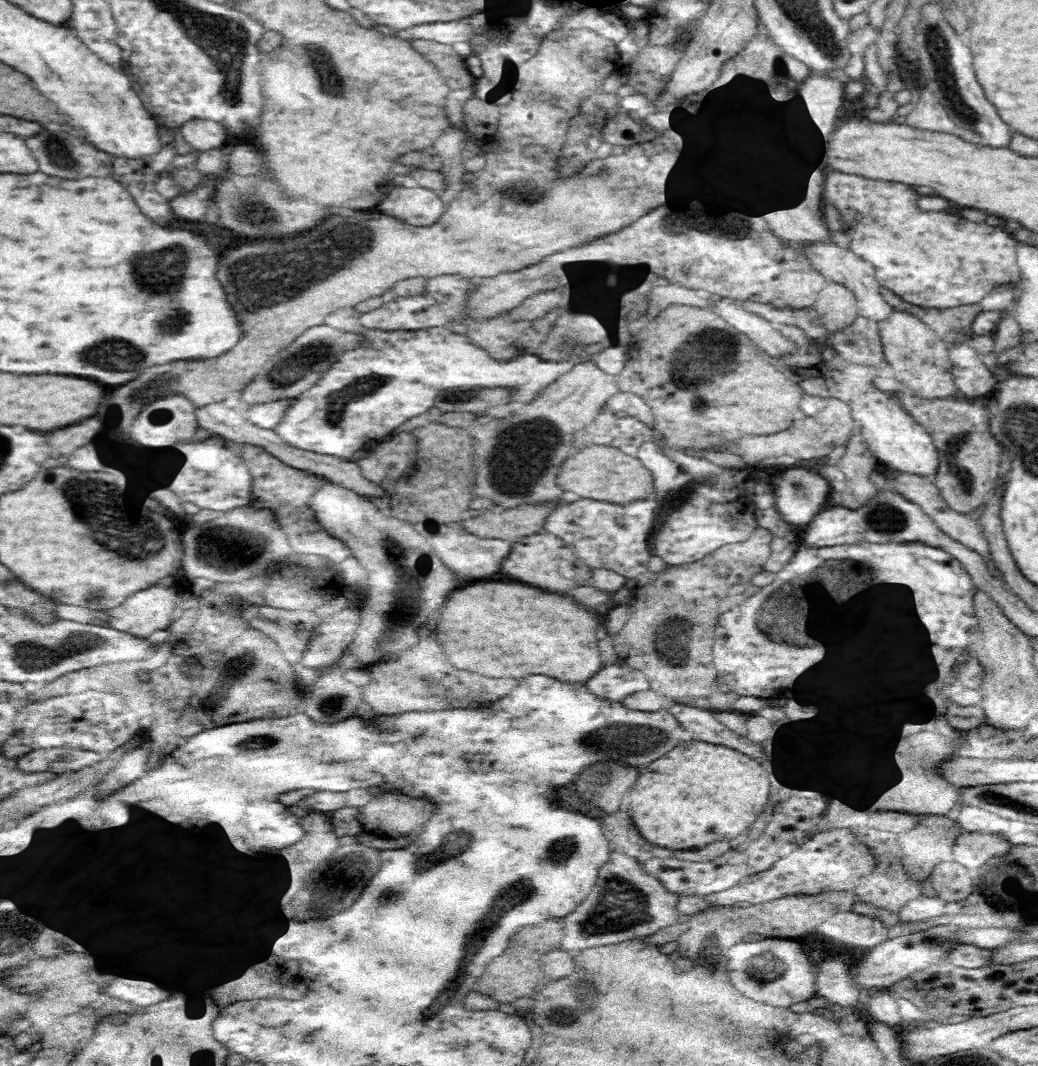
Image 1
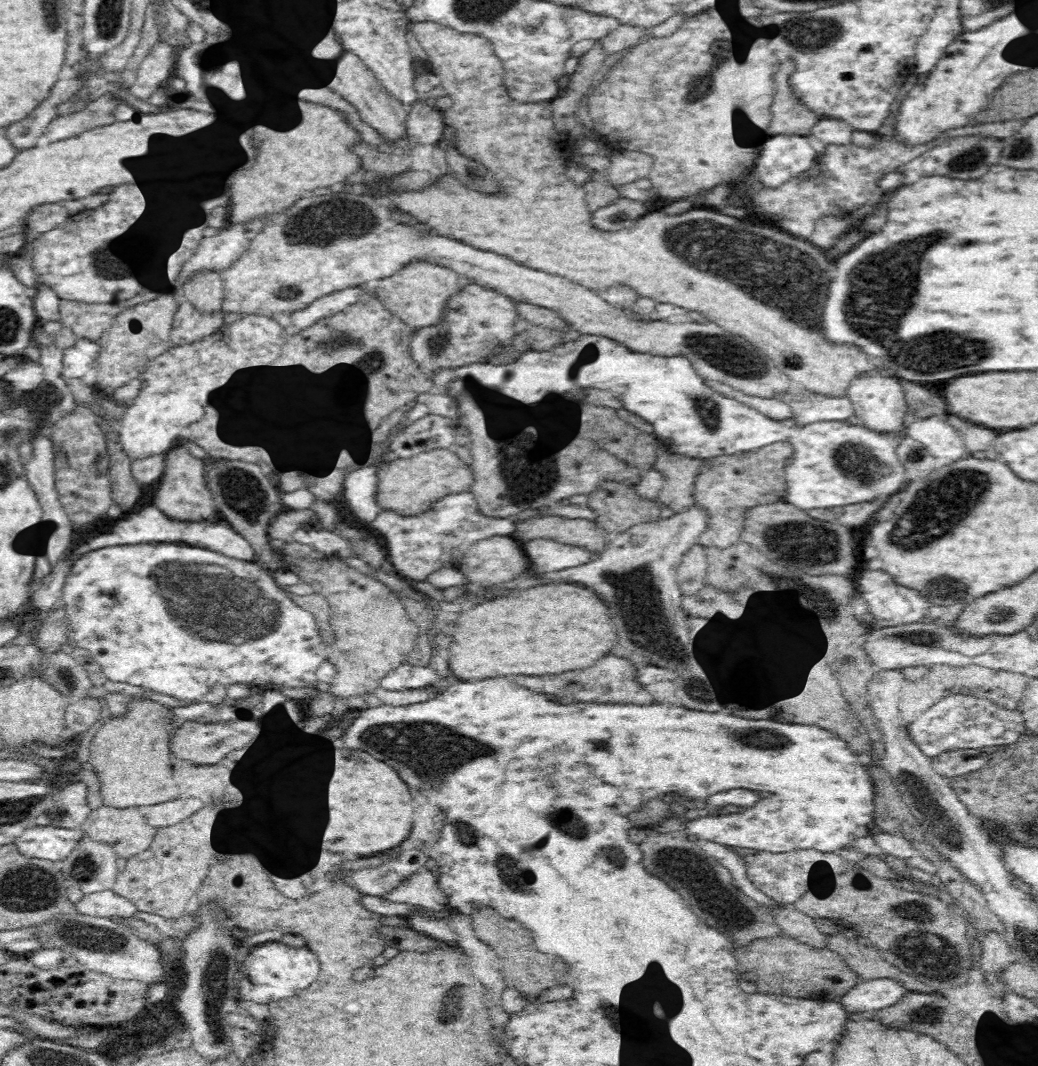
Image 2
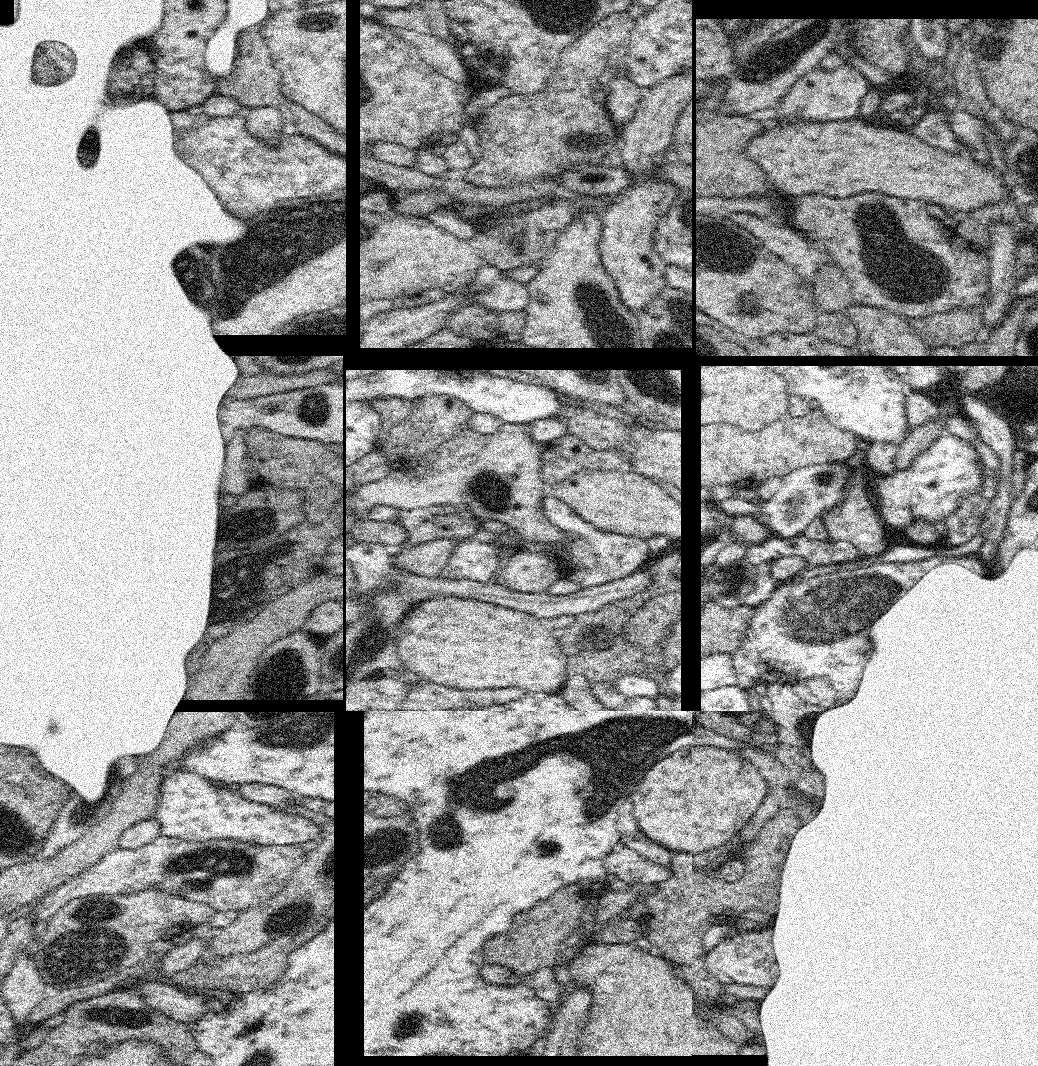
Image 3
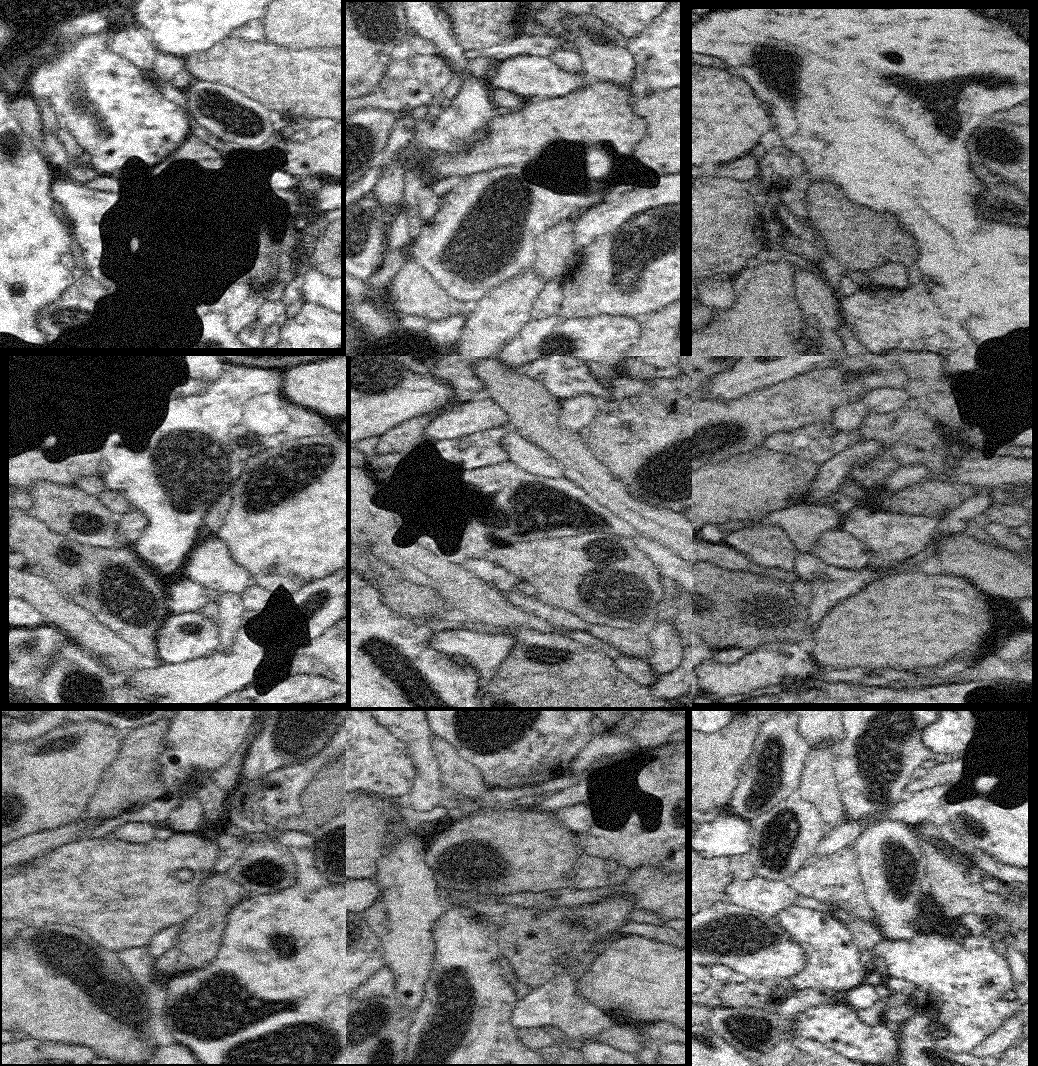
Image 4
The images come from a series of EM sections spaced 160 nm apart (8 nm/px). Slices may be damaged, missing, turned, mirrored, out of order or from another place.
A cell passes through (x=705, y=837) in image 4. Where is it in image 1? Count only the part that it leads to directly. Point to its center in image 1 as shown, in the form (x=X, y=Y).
(x=972, y=849)

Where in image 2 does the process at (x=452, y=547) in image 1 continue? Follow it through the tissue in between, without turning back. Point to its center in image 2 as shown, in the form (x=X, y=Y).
(x=552, y=556)

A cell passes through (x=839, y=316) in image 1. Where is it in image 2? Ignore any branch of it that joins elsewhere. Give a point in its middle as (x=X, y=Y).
(x=205, y=292)

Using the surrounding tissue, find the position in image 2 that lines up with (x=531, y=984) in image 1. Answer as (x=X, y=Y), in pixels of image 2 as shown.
(x=506, y=984)

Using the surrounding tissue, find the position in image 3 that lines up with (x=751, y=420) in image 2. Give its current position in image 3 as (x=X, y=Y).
(x=283, y=409)

